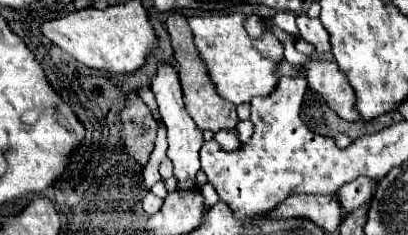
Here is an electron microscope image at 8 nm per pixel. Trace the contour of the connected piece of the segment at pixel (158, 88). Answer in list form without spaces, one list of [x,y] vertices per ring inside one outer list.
[[[169,64],[159,66],[157,76],[151,82],[151,92],[155,94],[155,100],[157,100],[159,110],[161,110],[161,118],[167,126],[167,138],[169,138],[167,156],[175,166],[175,176],[179,180],[179,188],[193,188],[195,174],[199,172],[199,150],[203,146],[203,130],[199,130],[199,126],[195,126],[193,118],[187,114],[177,70]]]

